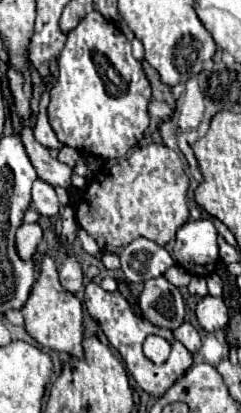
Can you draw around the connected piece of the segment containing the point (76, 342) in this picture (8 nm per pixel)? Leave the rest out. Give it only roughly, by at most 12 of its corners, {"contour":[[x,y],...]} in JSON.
{"contour":[[55,262],[21,310],[43,348],[83,358],[83,306]]}

